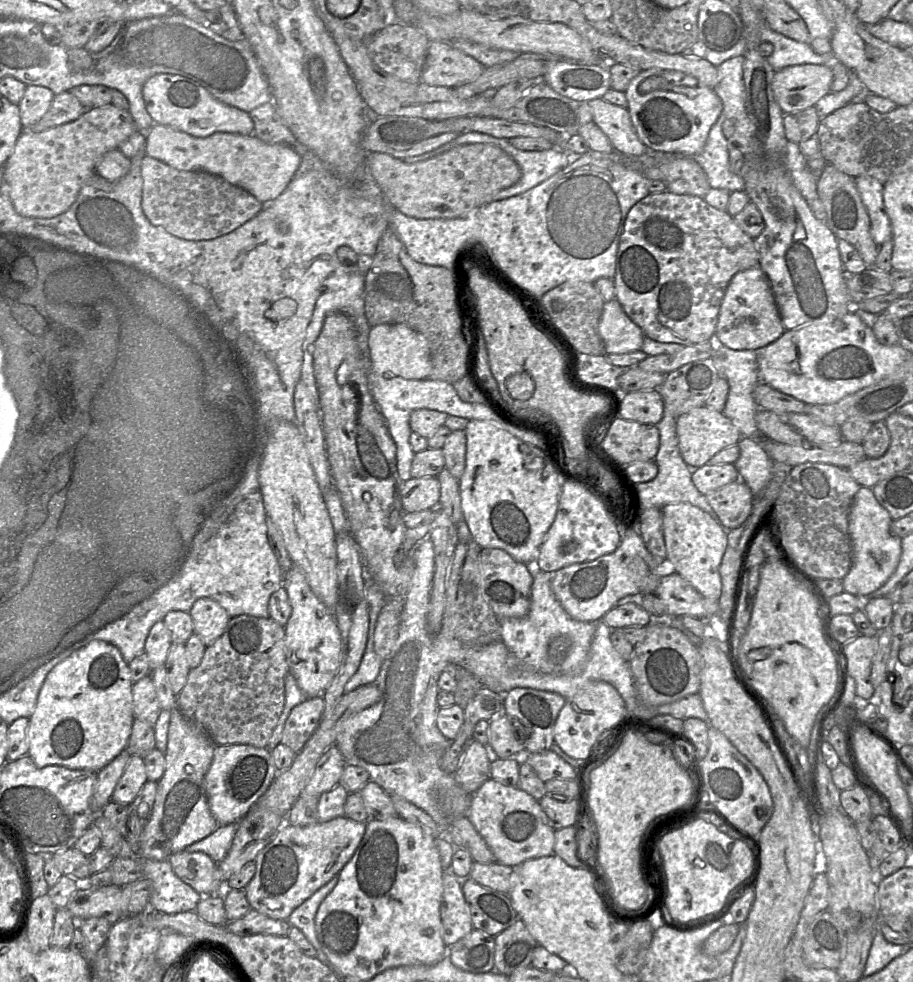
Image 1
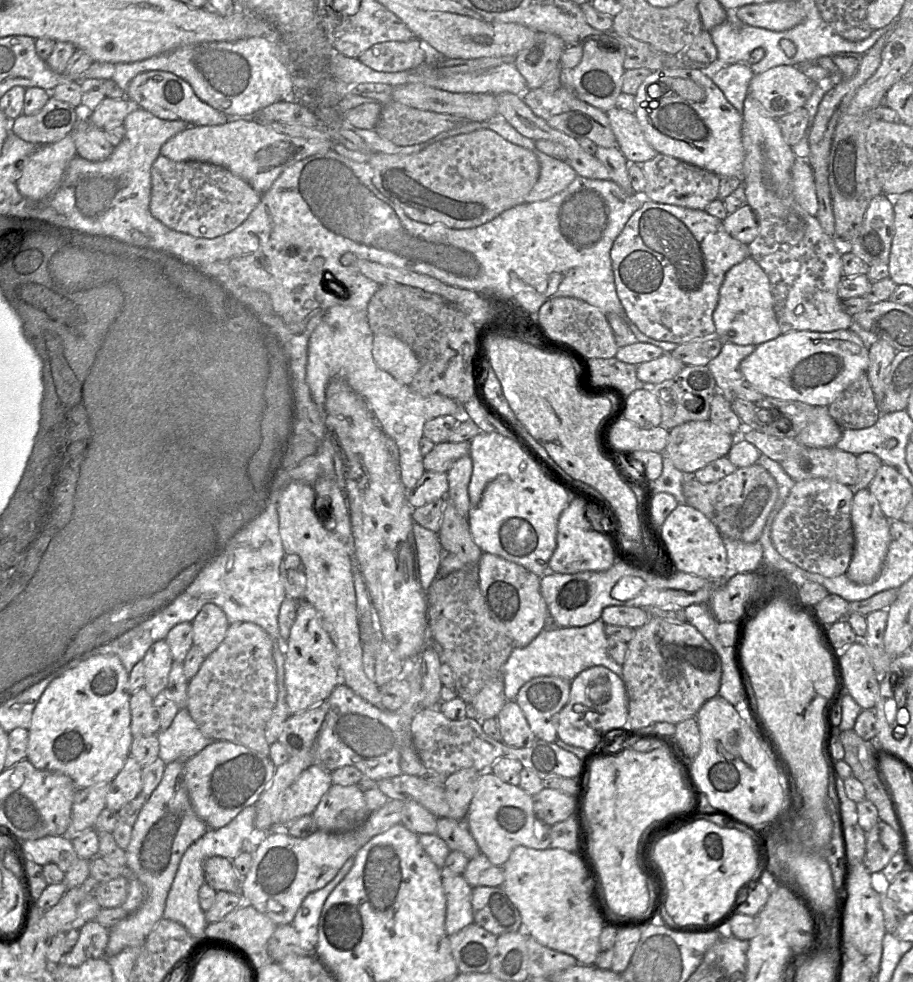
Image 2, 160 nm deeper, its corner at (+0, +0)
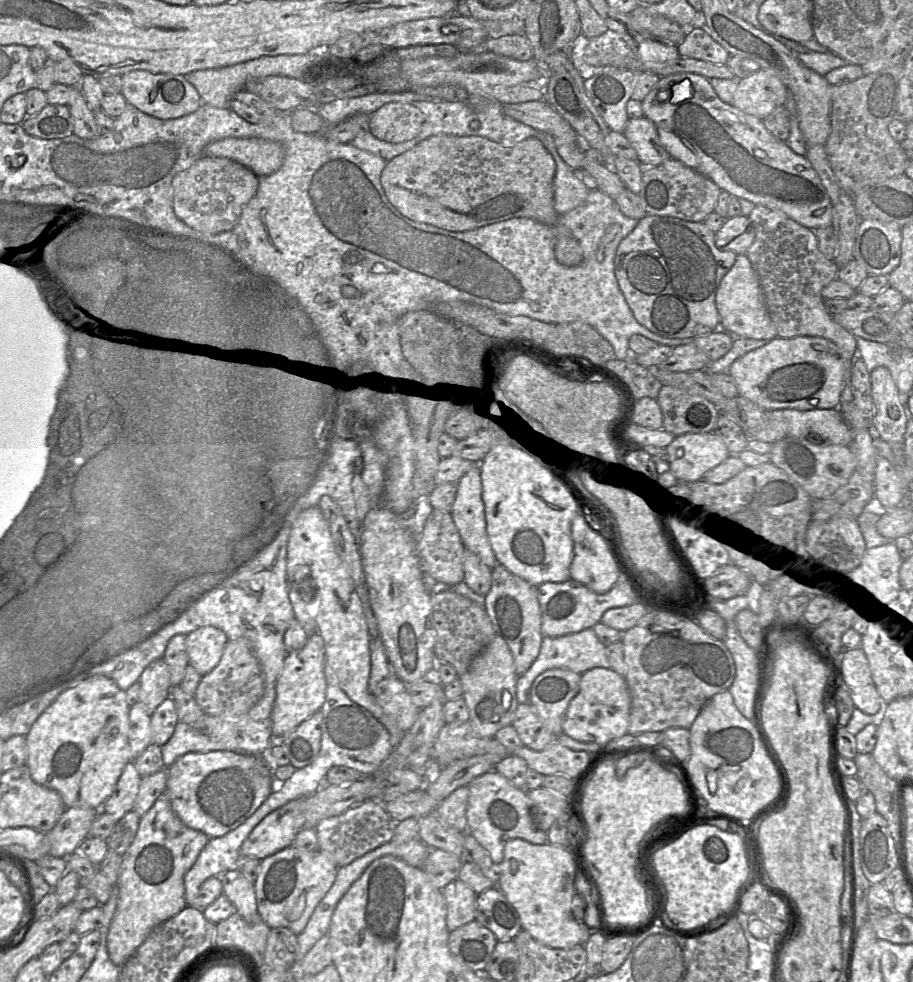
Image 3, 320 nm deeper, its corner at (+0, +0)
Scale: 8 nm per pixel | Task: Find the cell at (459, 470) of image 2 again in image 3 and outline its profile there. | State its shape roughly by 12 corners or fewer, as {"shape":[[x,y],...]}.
{"shape":[[479,465],[456,484],[453,522],[466,549],[498,564],[486,532]]}

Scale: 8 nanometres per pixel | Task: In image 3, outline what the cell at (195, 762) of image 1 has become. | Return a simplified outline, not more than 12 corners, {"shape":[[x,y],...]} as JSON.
{"shape":[[165,791],[122,856],[108,955],[123,966],[187,906],[209,839]]}

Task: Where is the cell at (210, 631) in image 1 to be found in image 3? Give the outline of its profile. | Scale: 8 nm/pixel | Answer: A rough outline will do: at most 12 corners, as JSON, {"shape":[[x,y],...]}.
{"shape":[[213,626],[186,636],[189,664],[204,676],[228,637]]}

